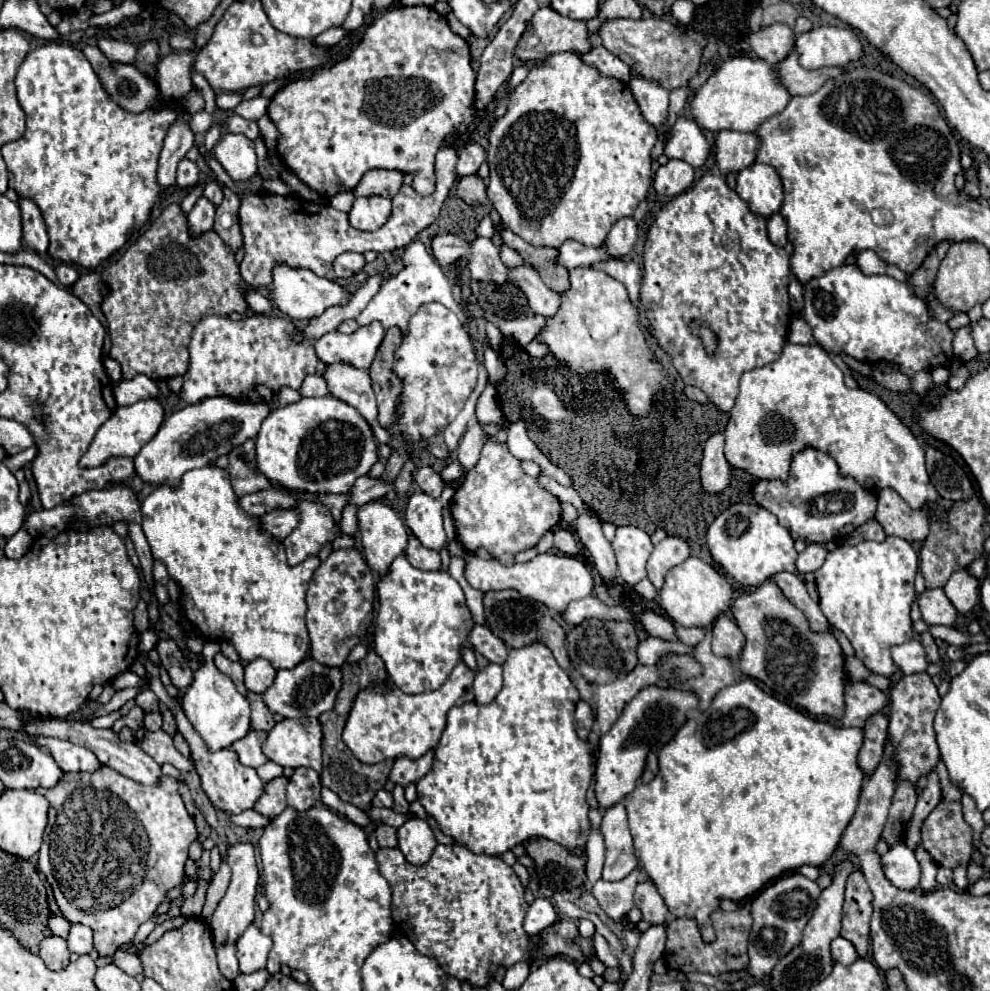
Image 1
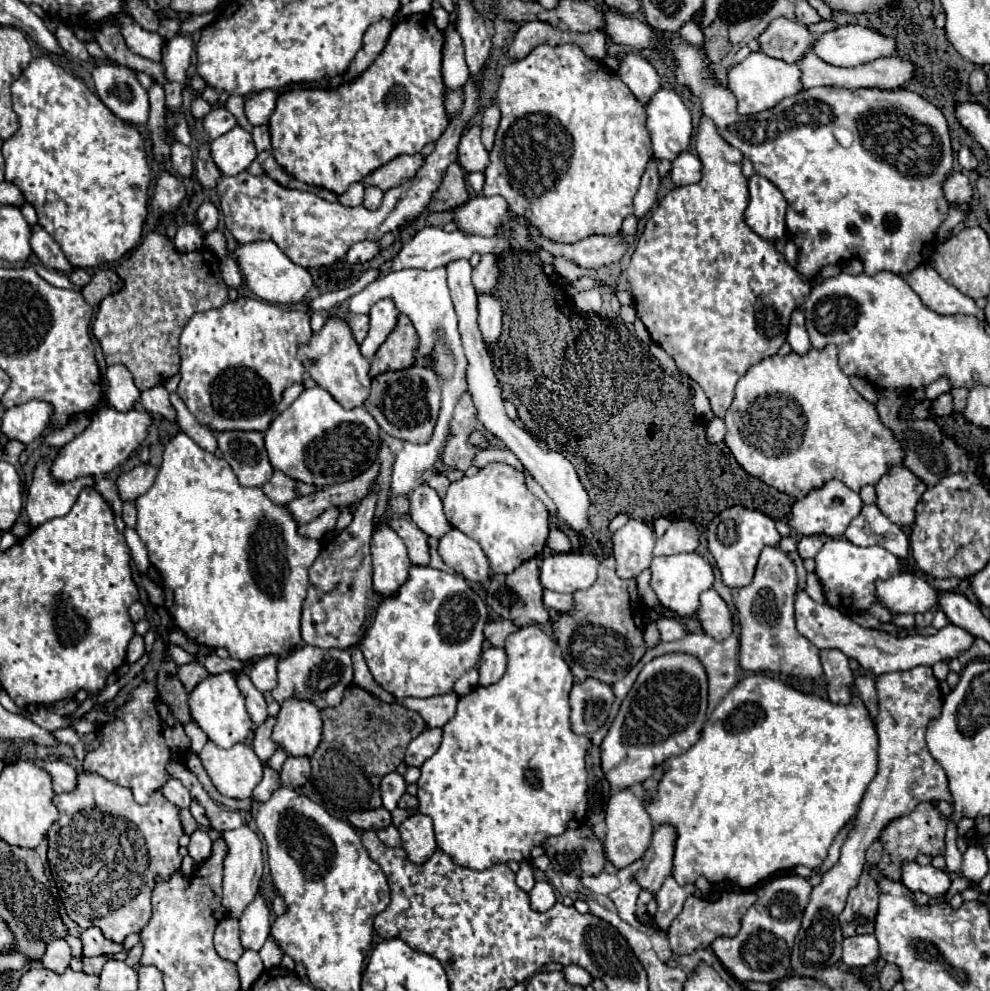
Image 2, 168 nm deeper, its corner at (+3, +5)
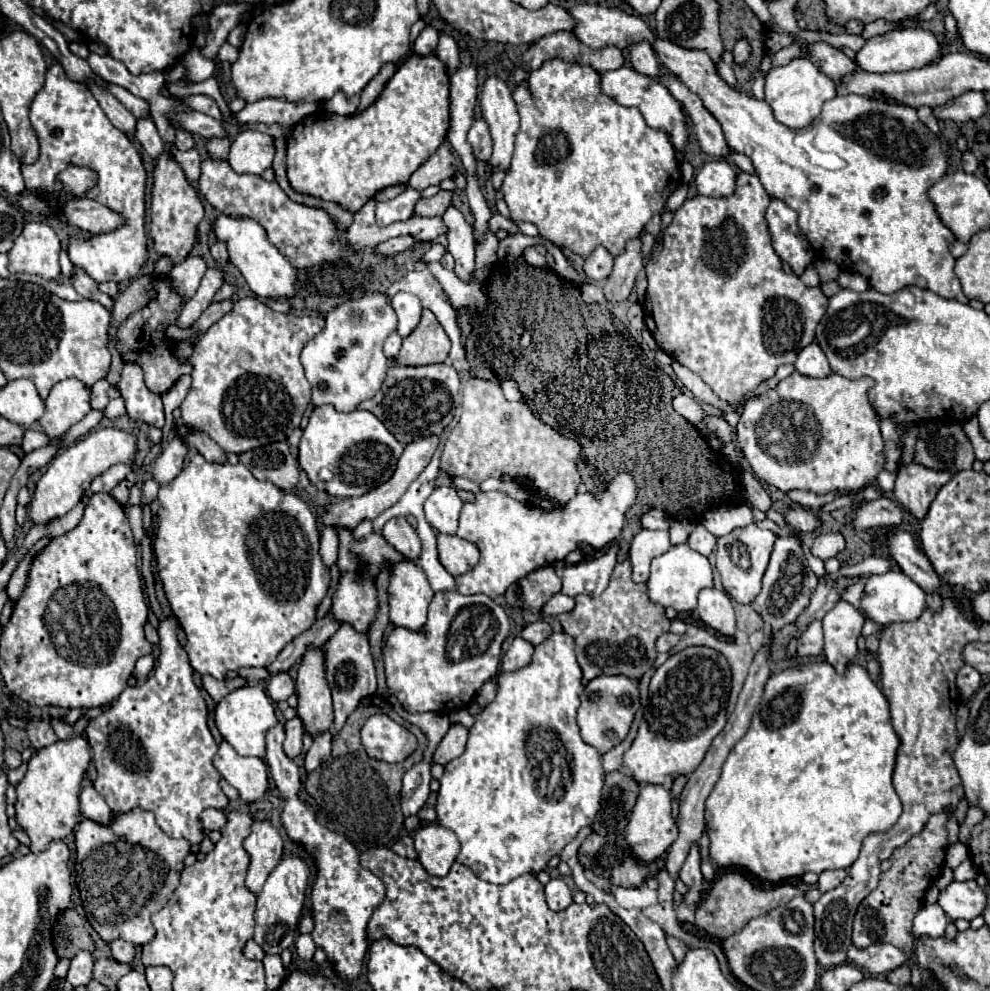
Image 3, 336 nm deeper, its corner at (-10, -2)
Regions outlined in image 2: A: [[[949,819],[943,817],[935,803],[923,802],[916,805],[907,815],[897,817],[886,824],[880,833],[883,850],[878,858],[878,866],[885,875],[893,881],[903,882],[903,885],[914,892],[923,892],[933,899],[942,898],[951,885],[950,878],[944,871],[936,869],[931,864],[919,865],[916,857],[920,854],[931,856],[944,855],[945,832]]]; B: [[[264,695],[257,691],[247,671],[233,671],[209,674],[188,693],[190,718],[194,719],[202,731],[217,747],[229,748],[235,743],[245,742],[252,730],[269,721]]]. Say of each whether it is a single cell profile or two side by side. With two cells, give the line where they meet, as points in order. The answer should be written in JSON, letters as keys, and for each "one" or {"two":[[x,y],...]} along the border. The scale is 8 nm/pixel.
{"A":{"two":[[915,860],[906,859],[900,865],[901,879]]},"B":{"two":[[232,672],[232,677],[244,699],[252,729]]}}

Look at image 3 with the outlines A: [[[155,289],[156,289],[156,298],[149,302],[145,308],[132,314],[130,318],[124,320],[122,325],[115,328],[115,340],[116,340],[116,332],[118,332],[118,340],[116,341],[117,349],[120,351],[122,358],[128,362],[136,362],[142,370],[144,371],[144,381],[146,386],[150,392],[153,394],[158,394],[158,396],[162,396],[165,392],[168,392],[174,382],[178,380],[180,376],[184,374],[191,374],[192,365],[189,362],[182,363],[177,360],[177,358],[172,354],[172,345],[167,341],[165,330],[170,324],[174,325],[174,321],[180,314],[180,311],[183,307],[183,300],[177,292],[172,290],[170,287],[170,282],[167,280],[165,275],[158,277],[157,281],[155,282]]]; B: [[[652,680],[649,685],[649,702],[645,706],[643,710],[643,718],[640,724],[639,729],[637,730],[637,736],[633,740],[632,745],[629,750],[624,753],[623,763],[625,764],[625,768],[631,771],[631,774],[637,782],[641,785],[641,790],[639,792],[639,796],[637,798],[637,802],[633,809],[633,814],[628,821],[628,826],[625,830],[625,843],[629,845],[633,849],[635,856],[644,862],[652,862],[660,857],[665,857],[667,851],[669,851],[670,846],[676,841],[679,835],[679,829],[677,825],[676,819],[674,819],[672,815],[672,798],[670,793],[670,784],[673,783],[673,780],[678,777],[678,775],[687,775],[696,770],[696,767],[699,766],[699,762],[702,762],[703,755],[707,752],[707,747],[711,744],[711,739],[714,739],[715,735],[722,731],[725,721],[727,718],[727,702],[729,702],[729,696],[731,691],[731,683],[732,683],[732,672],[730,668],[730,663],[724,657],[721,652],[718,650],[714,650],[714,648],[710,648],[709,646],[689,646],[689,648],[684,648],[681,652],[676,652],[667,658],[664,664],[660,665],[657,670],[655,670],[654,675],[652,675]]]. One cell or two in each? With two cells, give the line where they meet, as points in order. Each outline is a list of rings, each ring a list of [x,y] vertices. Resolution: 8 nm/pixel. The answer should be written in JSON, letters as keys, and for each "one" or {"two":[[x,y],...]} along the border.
{"A":"one","B":{"two":[[641,785],[643,783],[660,783],[669,786]]}}

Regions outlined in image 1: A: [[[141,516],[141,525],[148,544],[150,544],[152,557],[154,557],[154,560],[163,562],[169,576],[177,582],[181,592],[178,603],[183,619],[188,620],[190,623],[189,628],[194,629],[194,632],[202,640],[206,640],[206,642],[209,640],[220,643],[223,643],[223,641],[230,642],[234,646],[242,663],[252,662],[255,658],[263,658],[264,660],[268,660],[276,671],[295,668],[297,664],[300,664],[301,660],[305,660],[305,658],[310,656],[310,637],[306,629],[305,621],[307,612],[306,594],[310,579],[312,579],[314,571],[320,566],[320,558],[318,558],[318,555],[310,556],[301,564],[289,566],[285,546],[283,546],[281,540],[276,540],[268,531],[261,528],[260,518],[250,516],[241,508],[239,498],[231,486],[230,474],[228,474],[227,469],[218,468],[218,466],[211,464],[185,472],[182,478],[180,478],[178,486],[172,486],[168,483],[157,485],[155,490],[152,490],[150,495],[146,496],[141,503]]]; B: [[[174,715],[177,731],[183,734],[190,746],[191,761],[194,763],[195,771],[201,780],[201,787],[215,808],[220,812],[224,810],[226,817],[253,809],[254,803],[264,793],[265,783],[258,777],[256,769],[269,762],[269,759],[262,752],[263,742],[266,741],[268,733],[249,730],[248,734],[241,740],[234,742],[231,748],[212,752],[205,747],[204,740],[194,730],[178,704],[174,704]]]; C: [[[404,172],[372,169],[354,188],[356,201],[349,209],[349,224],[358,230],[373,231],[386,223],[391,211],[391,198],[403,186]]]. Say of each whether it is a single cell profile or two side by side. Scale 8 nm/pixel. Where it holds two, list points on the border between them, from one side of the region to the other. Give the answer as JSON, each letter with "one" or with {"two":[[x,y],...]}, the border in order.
{"A":"one","B":{"two":[[230,749],[236,753],[242,763],[255,769]]},"C":{"two":[[357,197],[382,195],[390,199]]}}

